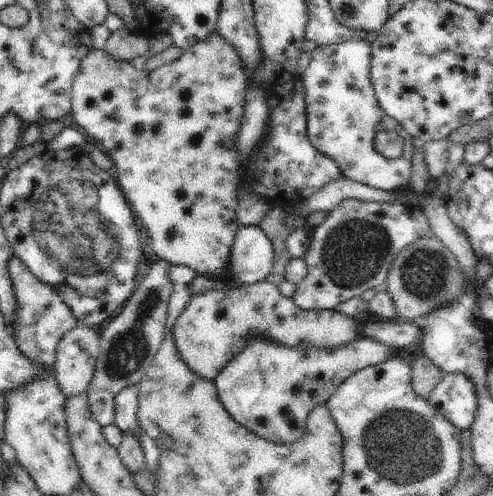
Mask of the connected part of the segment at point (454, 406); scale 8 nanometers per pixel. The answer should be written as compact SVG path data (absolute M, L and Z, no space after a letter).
M446 373L433 388L428 400L441 416L460 431L470 430L477 418L477 390L473 380L466 374Z

